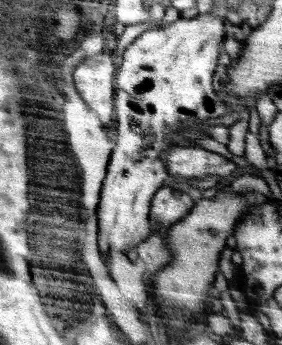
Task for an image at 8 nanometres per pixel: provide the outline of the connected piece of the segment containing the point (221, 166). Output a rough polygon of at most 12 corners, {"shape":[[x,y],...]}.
{"shape":[[192,145],[166,152],[168,176],[228,176],[236,164]]}

